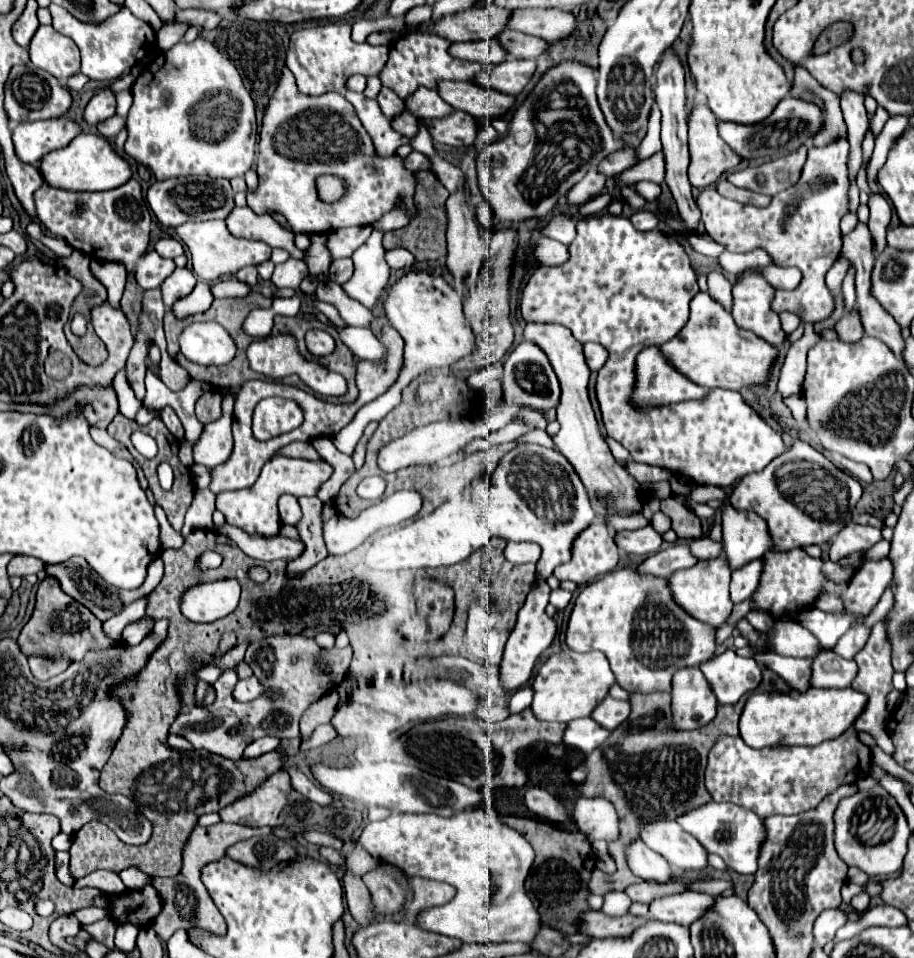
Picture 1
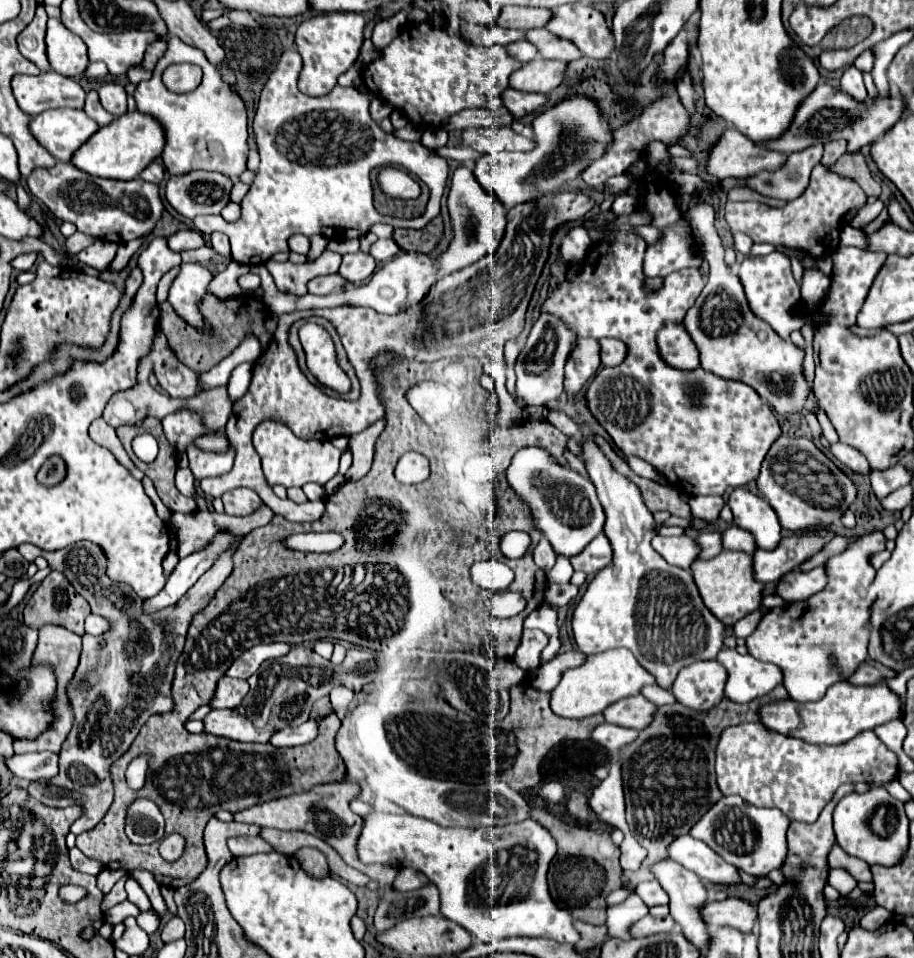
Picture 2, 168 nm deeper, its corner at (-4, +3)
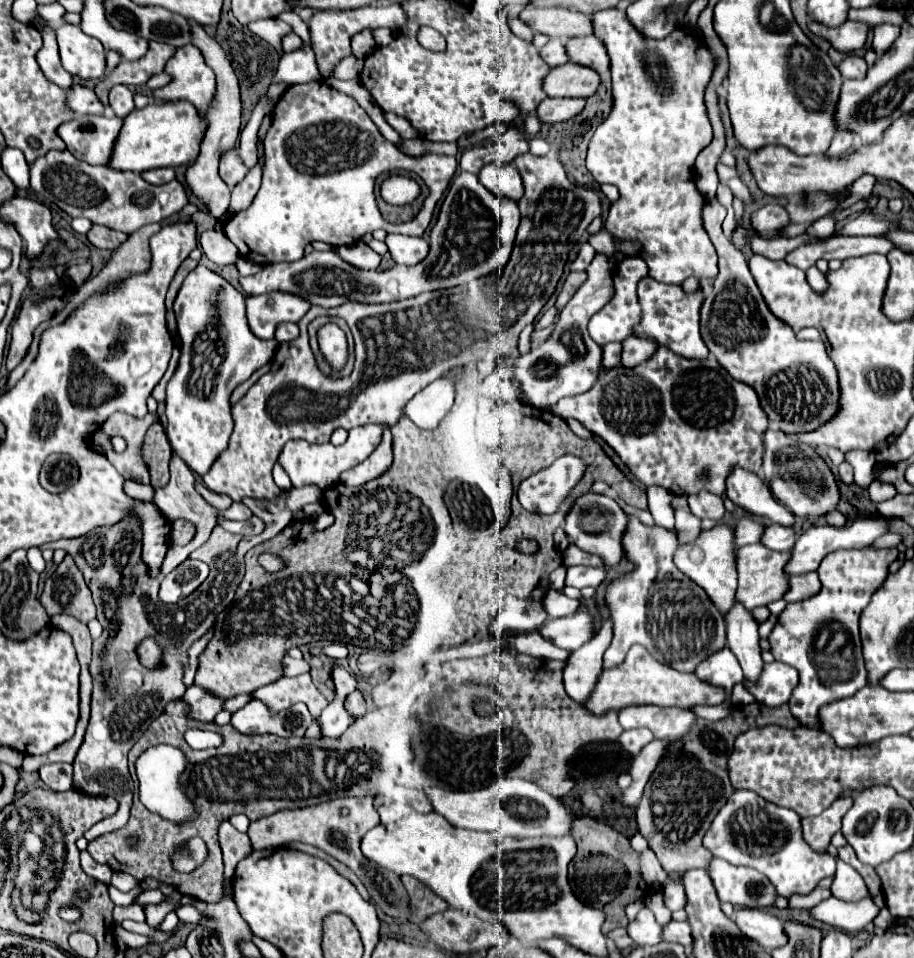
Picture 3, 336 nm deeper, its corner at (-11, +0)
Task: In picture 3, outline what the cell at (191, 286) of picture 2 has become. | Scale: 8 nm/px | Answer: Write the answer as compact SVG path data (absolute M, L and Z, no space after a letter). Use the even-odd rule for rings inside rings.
M197 264L197 268L185 278L177 298L175 298L175 316L177 328L181 338L181 360L179 368L173 374L167 386L167 438L173 448L173 454L183 458L187 466L197 474L203 476L211 470L215 460L229 448L229 438L233 432L233 418L231 418L231 404L229 396L237 384L247 380L257 368L267 364L273 350L277 348L277 340L259 340L251 334L245 318L245 296L235 290L225 278L211 272L207 266Z

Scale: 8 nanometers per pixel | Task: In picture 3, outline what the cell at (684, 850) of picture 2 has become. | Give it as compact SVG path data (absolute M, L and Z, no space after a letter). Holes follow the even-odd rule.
M711 858L707 872L721 902L731 902L741 908L767 908L775 902L775 888L753 868L731 866L725 860Z

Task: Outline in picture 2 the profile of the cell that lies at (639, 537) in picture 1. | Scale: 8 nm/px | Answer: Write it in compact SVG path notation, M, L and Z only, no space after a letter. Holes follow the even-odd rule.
M656 535L652 539L652 547L672 565L690 571L694 561L700 555L700 545L696 539L692 539L690 535L682 535L682 537L662 537Z

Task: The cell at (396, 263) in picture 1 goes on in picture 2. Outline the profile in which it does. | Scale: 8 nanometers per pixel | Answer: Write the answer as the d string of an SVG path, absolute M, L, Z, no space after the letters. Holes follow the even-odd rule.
M378 239L372 247L370 247L370 255L376 259L376 261L390 261L396 253L398 253L398 245L392 241L392 239Z

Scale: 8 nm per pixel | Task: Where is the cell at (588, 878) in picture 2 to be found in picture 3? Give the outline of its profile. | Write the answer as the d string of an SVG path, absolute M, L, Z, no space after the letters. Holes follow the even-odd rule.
M575 818L571 834L577 842L577 854L569 864L569 884L573 888L573 894L583 904L603 910L603 932L609 932L617 926L627 926L625 906L647 894L647 886L639 876L637 854L631 848L629 840L593 818Z

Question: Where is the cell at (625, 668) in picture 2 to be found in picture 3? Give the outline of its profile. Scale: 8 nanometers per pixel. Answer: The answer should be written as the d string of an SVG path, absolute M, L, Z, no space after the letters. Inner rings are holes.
M635 644L619 666L603 668L603 672L599 674L595 682L595 688L583 702L583 708L595 716L603 716L609 710L621 710L633 704L659 704L659 706L689 708L691 704L721 704L721 702L723 702L723 692L715 692L715 688L697 680L695 674L675 672L673 668L659 664L643 646Z

